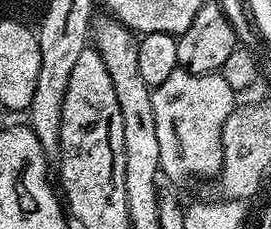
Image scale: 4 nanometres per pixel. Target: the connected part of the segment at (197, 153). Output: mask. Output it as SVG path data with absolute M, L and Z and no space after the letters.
M179 66L171 78L152 89L152 94L161 172L173 180L185 180L188 176L216 177L223 162L223 126L235 107L233 88L218 73L191 74Z

